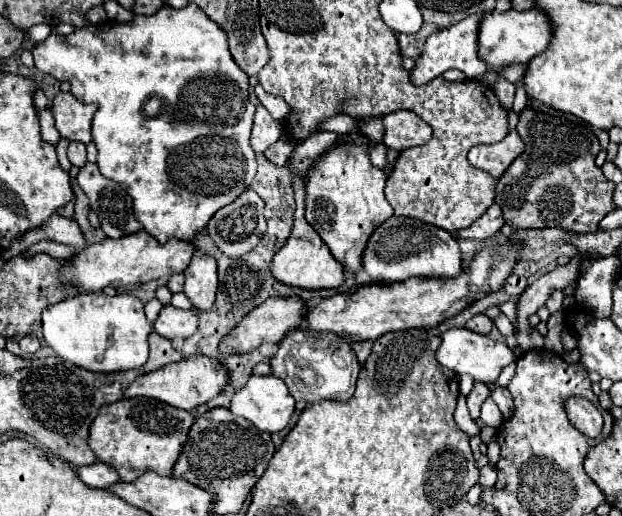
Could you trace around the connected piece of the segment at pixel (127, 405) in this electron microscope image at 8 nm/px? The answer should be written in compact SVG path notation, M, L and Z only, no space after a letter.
M153 398L119 400L99 410L99 416L89 428L87 442L97 460L113 466L119 472L121 482L133 482L147 470L169 476L193 422L195 418L191 412L167 406Z

